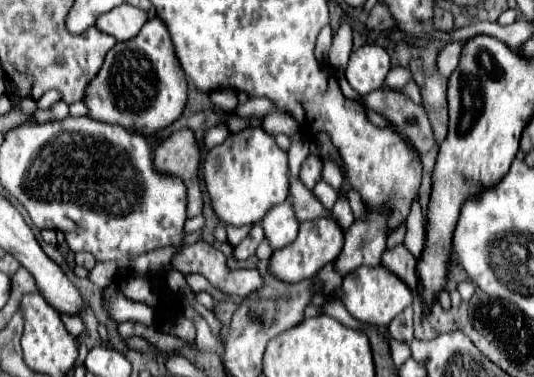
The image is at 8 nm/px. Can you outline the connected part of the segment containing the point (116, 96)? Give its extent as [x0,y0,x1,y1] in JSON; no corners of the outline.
[85,16,187,136]

